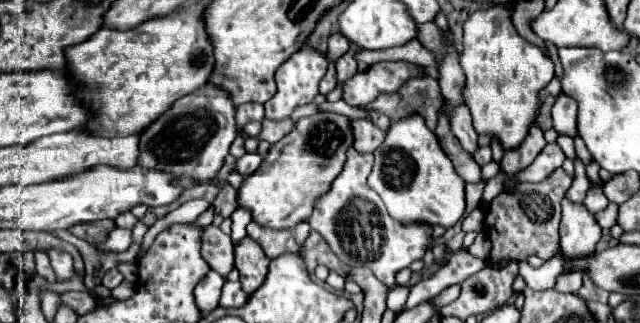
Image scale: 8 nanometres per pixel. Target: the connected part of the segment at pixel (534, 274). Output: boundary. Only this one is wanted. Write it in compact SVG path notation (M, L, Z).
M559 249L559 253L555 253L555 257L551 257L551 261L545 261L539 269L527 267L527 261L519 261L519 273L525 277L527 287L531 289L547 289L553 287L557 277L563 273L563 253Z

